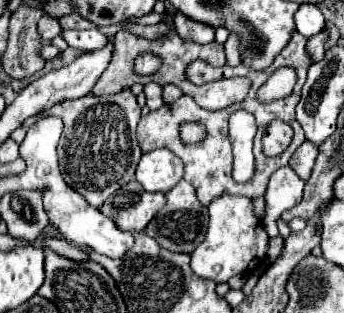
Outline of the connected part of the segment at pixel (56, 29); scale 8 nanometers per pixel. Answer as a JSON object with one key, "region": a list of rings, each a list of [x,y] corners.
{"region":[[[42,16],[37,24],[37,30],[44,40],[52,40],[61,32],[61,26],[56,18],[50,16]]]}

